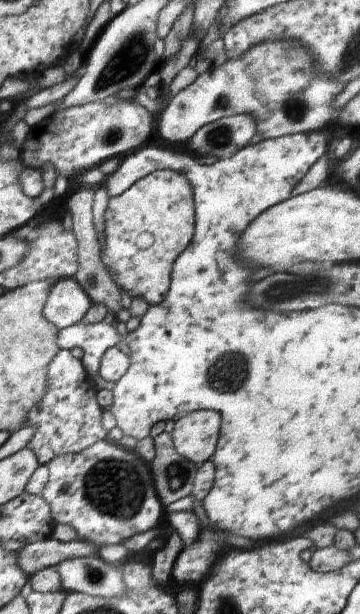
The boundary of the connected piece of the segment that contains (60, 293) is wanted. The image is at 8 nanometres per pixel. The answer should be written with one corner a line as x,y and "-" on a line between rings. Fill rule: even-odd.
74,277
61,278
50,287
44,317
59,330
77,324
91,308
91,298
85,294
85,290

